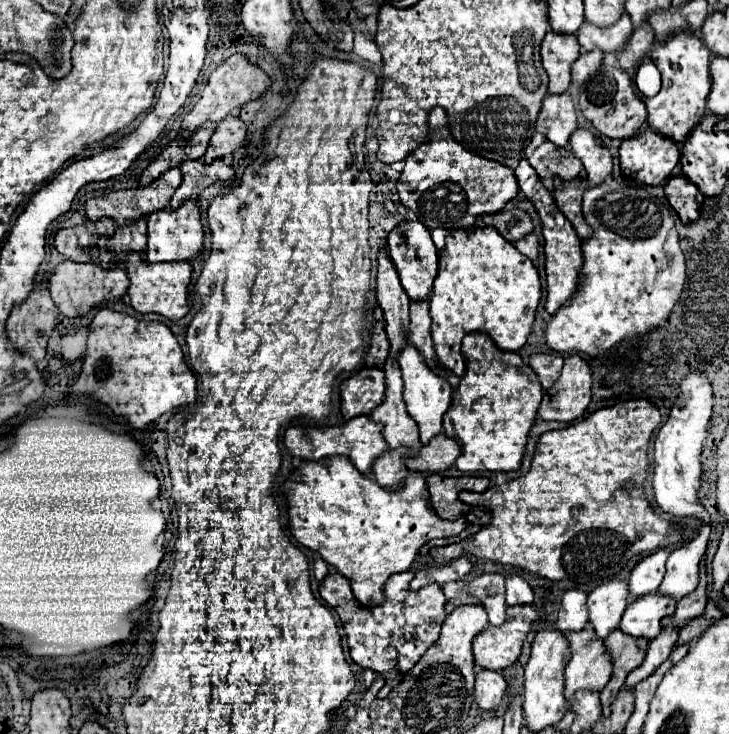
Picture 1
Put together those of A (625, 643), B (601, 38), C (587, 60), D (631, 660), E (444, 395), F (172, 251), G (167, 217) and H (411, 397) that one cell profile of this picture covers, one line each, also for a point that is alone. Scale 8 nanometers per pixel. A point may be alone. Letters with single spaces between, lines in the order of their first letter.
A D
B
C
E H
F G

